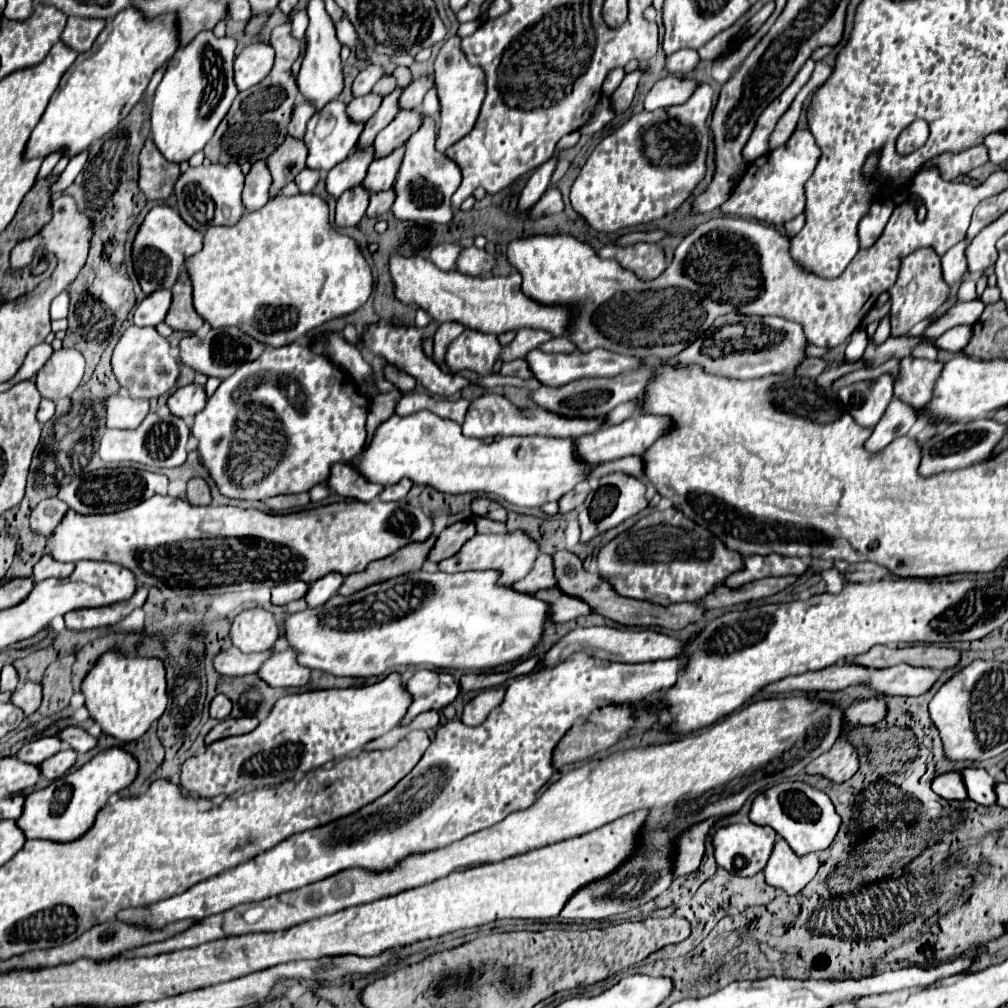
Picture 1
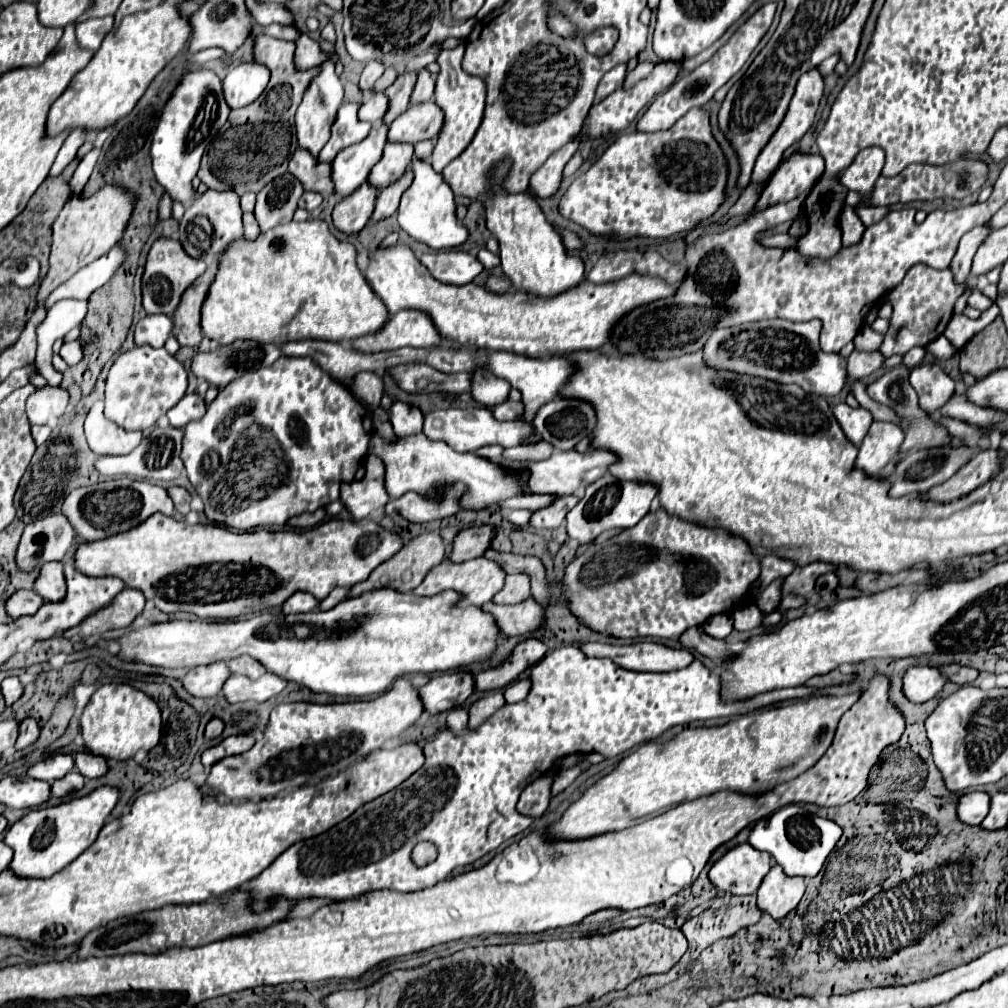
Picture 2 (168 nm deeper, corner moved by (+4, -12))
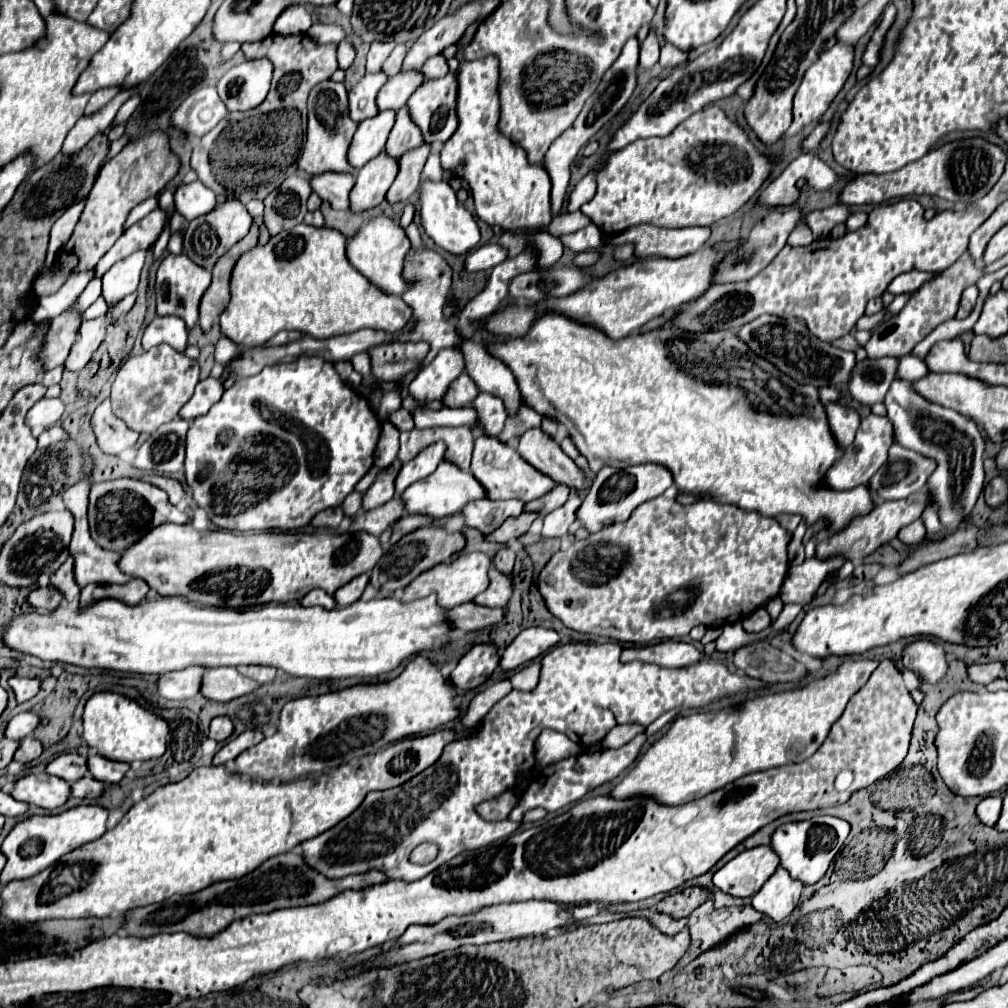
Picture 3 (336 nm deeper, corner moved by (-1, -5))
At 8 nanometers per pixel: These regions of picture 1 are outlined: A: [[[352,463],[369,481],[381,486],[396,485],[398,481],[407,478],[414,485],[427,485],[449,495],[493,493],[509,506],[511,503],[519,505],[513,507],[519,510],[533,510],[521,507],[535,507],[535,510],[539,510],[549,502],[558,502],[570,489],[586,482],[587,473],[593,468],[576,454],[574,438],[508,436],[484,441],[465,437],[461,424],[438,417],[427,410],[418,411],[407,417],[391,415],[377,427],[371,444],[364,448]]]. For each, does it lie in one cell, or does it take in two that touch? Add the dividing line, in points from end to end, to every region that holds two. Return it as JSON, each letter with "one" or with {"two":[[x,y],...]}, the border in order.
{"A":"one"}

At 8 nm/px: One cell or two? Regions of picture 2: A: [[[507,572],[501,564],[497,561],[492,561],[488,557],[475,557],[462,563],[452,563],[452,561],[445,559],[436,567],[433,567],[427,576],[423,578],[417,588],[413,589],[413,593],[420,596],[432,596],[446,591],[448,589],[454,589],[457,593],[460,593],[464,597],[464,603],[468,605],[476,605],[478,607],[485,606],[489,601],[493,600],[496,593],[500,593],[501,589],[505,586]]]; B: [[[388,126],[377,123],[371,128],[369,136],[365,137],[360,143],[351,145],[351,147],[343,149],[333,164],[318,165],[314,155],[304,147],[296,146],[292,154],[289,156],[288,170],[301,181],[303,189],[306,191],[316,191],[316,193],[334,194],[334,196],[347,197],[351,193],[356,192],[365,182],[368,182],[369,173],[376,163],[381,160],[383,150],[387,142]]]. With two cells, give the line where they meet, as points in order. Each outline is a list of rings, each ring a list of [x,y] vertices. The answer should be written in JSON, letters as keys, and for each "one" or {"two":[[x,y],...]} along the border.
{"A":"one","B":{"two":[[331,165],[329,181],[333,186],[332,190],[334,193]]}}

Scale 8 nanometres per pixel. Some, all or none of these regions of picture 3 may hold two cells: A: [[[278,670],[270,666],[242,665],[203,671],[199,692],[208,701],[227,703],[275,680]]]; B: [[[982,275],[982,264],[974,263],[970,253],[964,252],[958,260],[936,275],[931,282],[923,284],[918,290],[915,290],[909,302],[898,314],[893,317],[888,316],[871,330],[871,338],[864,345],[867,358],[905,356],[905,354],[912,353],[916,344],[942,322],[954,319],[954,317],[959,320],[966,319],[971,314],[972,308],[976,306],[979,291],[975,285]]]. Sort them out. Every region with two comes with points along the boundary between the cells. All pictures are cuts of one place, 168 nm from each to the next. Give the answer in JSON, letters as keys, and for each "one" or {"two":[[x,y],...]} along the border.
{"A":{"two":[[237,668],[240,673],[249,677],[258,685]]},"B":{"two":[[974,285],[969,285],[962,292],[955,316]]}}

